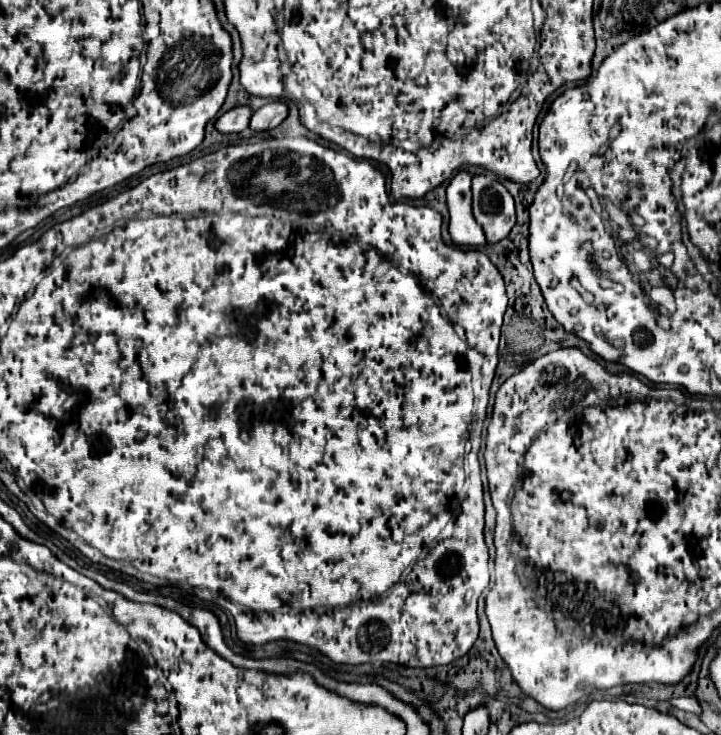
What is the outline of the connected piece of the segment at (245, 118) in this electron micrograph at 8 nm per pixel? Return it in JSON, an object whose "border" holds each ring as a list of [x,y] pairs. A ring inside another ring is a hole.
{"border":[[[239,105],[231,111],[227,111],[225,115],[221,115],[215,123],[215,127],[221,131],[221,133],[239,133],[239,131],[245,131],[249,127],[249,121],[251,121],[251,115],[253,115],[253,109],[247,107],[247,105]]]}

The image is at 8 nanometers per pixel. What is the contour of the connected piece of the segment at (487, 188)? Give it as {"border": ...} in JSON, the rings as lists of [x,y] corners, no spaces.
{"border":[[[491,175],[473,177],[473,215],[483,227],[489,243],[505,239],[515,225],[513,195]]]}

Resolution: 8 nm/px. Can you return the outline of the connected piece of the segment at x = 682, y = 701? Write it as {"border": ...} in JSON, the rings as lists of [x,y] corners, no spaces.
{"border":[[[677,697],[677,699],[671,699],[669,703],[671,703],[675,709],[681,709],[681,711],[685,711],[685,713],[695,713],[695,715],[701,713],[701,707],[699,707],[697,699],[693,699],[693,697]]]}

